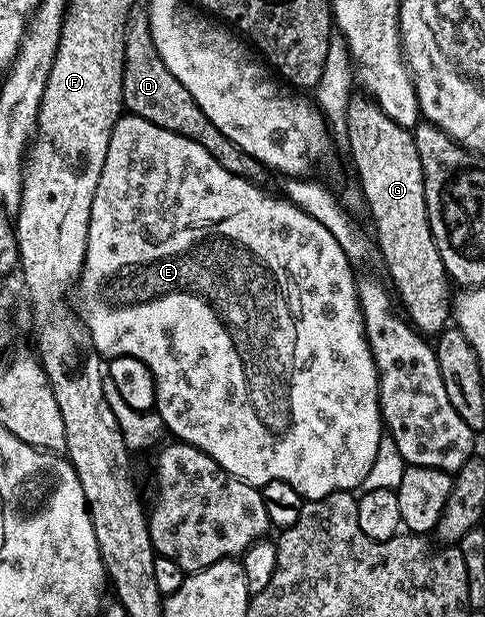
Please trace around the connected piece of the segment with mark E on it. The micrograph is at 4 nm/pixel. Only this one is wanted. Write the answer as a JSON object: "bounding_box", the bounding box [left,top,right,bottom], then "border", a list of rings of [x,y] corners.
{"bounding_box":[78,113,382,500],"border":[[[125,113],[114,124],[114,132],[110,136],[110,144],[106,152],[106,164],[102,164],[102,176],[98,180],[98,188],[94,192],[94,204],[90,204],[86,254],[78,283],[81,310],[79,310],[79,313],[82,315],[85,328],[88,329],[88,335],[92,337],[92,346],[96,349],[97,354],[107,356],[109,359],[120,355],[136,357],[146,364],[150,372],[153,373],[154,384],[156,385],[154,410],[160,414],[167,433],[172,433],[171,437],[173,439],[189,442],[191,446],[197,446],[202,452],[211,456],[226,472],[230,472],[236,478],[240,478],[257,488],[263,488],[271,482],[285,482],[293,486],[305,500],[325,498],[339,490],[352,492],[362,486],[366,474],[370,472],[382,435],[380,379],[376,377],[376,365],[368,347],[368,338],[364,334],[364,317],[360,311],[360,301],[356,291],[358,278],[357,275],[352,275],[353,263],[349,262],[346,252],[342,252],[338,240],[334,240],[334,236],[330,236],[330,232],[326,232],[326,228],[322,228],[322,224],[318,224],[318,220],[314,220],[314,216],[302,212],[293,202],[289,202],[283,196],[275,198],[274,195],[267,194],[263,190],[264,188],[263,185],[246,180],[242,176],[234,176],[230,172],[226,172],[226,168],[222,168],[222,164],[218,164],[218,160],[214,160],[214,156],[210,156],[210,152],[206,152],[206,148],[202,148],[202,144],[194,144],[194,140],[186,140],[186,136],[178,136],[166,128],[158,128],[158,124],[150,124],[150,120],[140,118],[136,114]]]}

